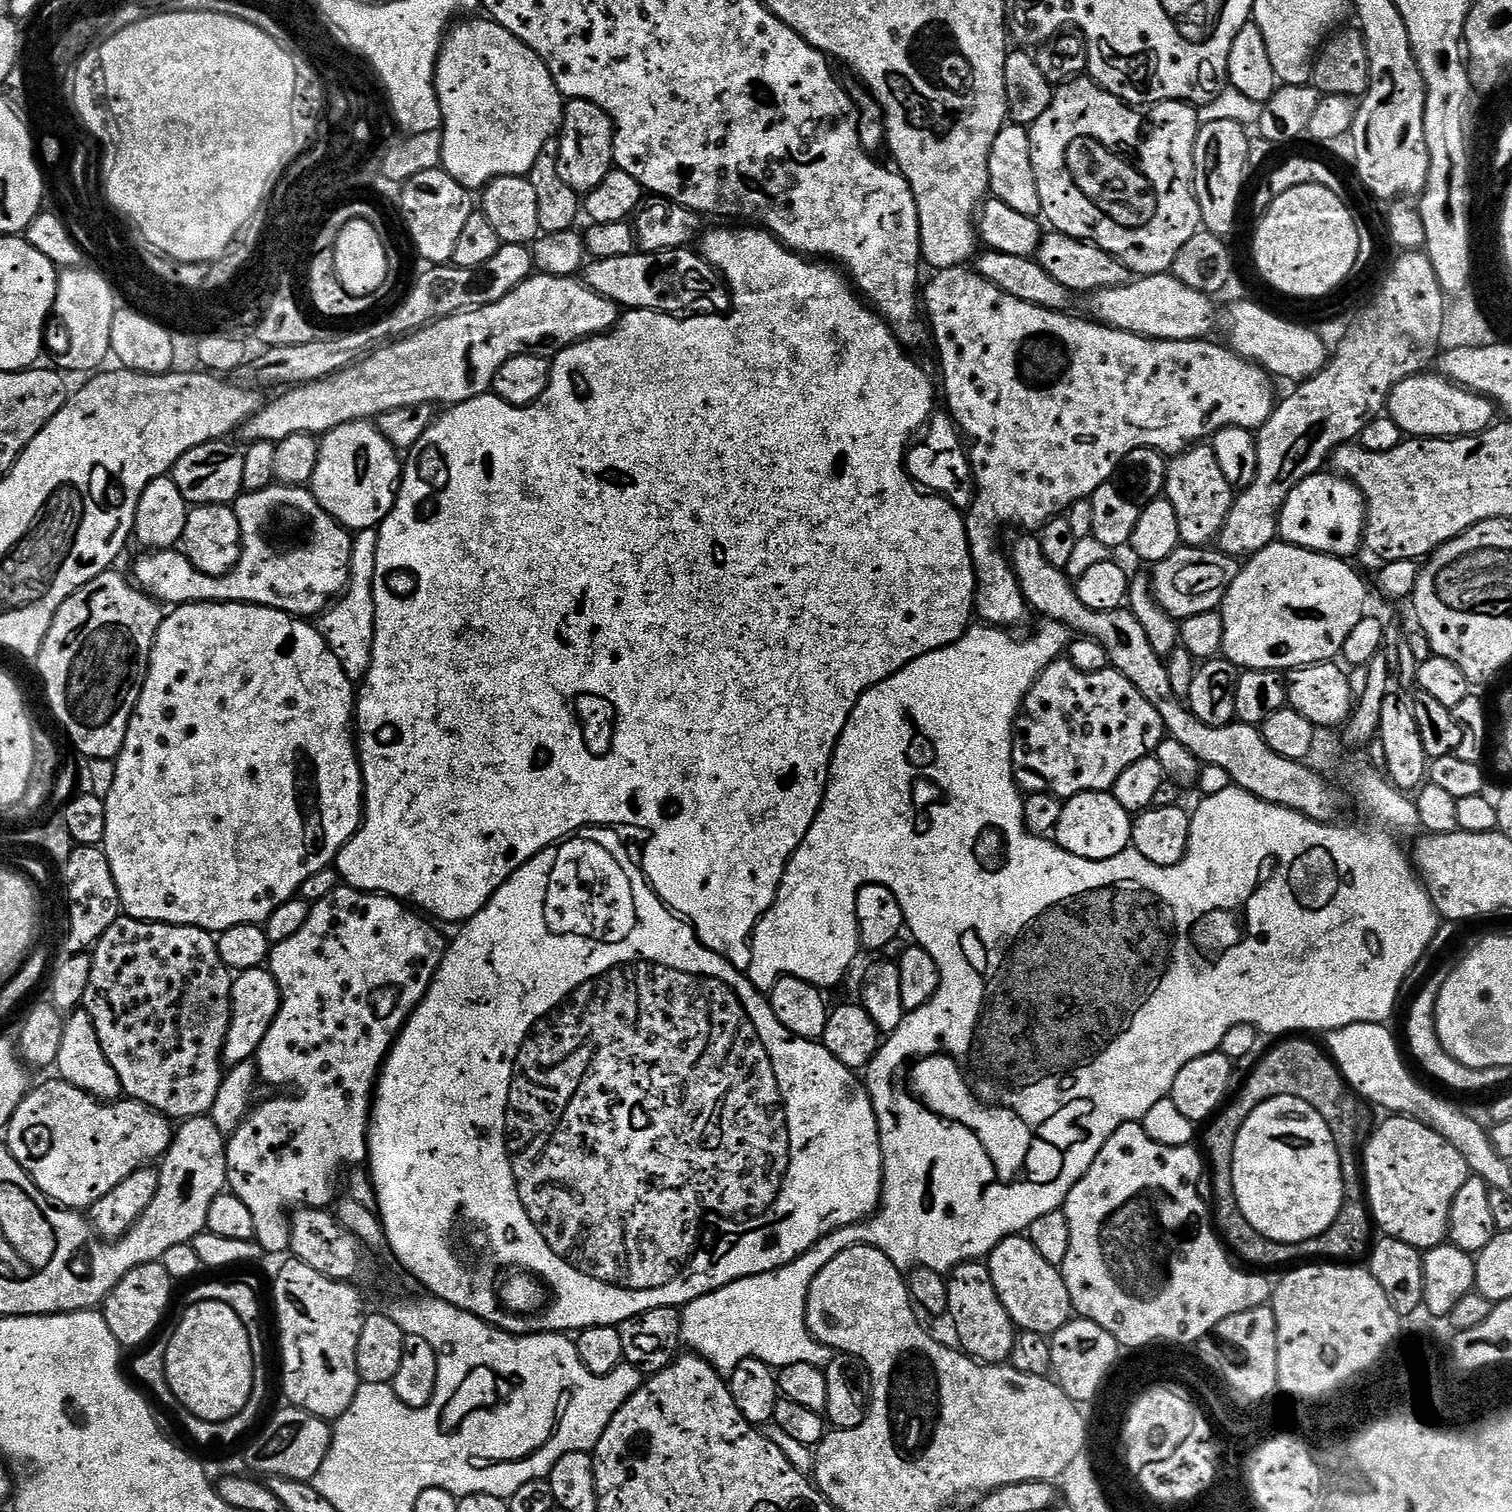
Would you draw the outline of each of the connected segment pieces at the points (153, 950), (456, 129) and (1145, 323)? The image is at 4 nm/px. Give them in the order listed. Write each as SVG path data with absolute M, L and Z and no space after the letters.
M124 914L119 920L102 934L102 938L91 953L92 969L90 970L90 986L86 986L83 1011L90 1014L94 1022L94 1030L98 1030L98 1042L102 1042L102 1050L106 1054L106 1062L114 1066L114 1074L118 1074L118 1082L122 1082L124 1096L150 1106L155 1112L161 1112L172 1122L183 1122L195 1116L207 1116L214 1106L214 1098L218 1098L218 1090L226 1075L224 1059L224 1043L232 1017L232 982L233 973L222 962L222 954L217 937L205 932L202 928L191 928L185 924L154 924L150 920L136 920Z
M468 18L460 22L465 22L465 24L457 23L445 35L444 45L440 48L440 57L436 63L435 85L438 94L438 106L442 110L442 133L444 135L440 163L444 171L450 174L450 178L454 178L454 182L458 182L462 187L469 190L483 190L488 187L491 180L497 180L503 176L527 177L534 166L534 162L538 162L538 158L544 153L546 145L559 133L560 126L564 122L566 97L558 90L550 70L546 70L546 62L542 62L542 58L538 58L538 54L534 54L534 50L530 50L530 46L523 44L518 37L510 34L510 30L506 30L491 18L483 18L484 20L472 19L476 18Z
M1171 274L1142 276L1117 288L1099 288L1091 293L1090 300L1091 319L1110 328L1149 336L1151 340L1203 340L1213 335L1212 327L1218 324L1213 297L1190 290L1190 286L1178 282Z

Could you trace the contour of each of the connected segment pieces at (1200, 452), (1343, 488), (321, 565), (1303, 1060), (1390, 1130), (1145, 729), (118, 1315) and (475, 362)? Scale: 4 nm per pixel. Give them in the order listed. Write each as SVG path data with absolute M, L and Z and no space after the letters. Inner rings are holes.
M1193 446L1180 453L1168 464L1163 495L1178 514L1178 534L1181 545L1202 548L1217 539L1232 509L1234 490L1226 482L1226 474L1218 467L1211 446Z
M1321 470L1290 490L1290 498L1282 506L1278 536L1285 544L1311 552L1352 558L1364 544L1365 515L1364 496L1355 484L1339 474Z
M271 484L266 490L244 492L235 501L234 511L240 523L242 542L240 561L224 576L202 574L180 550L148 550L136 564L134 580L153 600L164 606L182 604L257 604L279 612L289 612L297 618L316 618L321 615L348 587L348 571L352 557L353 537L349 529L326 514L307 488Z
M1288 1038L1277 1043L1280 1044L1277 1048L1270 1049L1257 1062L1256 1069L1249 1074L1248 1081L1240 1088L1240 1093L1237 1096L1235 1093L1227 1101L1226 1106L1221 1108L1211 1123L1205 1127L1209 1128L1205 1132L1203 1129L1202 1132L1202 1140L1204 1136L1202 1152L1210 1165L1212 1196L1216 1199L1214 1227L1221 1241L1230 1249L1231 1255L1237 1261L1245 1260L1245 1262L1240 1262L1256 1270L1287 1269L1297 1263L1290 1256L1294 1257L1298 1250L1296 1250L1296 1244L1274 1242L1270 1238L1258 1234L1258 1230L1254 1230L1254 1226L1250 1226L1250 1222L1246 1222L1246 1214L1242 1214L1242 1210L1238 1206L1238 1198L1234 1194L1234 1174L1232 1173L1234 1142L1238 1138L1246 1118L1254 1110L1258 1110L1258 1106L1262 1106L1262 1102L1270 1102L1270 1098L1291 1094L1298 1098L1308 1098L1308 1104L1314 1106L1314 1110L1318 1110L1322 1114L1322 1118L1327 1124L1339 1126L1339 1124L1352 1124L1356 1120L1356 1102L1358 1103L1358 1100L1352 1088L1349 1087L1336 1064L1323 1051L1320 1053L1308 1040L1311 1039ZM1284 1258L1288 1258L1288 1263Z
M1392 1114L1380 1124L1380 1129L1373 1134L1362 1148L1362 1180L1366 1185L1366 1199L1372 1218L1377 1229L1380 1228L1385 1237L1392 1237L1406 1242L1410 1246L1427 1250L1436 1248L1448 1240L1448 1223L1450 1222L1450 1206L1462 1190L1462 1182L1469 1178L1468 1164L1430 1126L1421 1120L1414 1120L1410 1116Z
M1061 658L1052 661L1049 668L1044 669L1038 679L1033 682L1032 689L1028 691L1028 697L1024 700L1024 707L1020 709L1016 717L1012 738L1012 774L1016 778L1016 784L1021 793L1024 794L1047 792L1050 796L1067 798L1083 792L1106 792L1111 790L1114 782L1118 782L1118 774L1122 774L1122 770L1126 770L1126 766L1134 766L1134 762L1138 762L1142 757L1153 755L1165 738L1164 720L1158 714L1158 710L1154 710L1154 706L1150 706L1150 702L1146 702L1146 698L1142 698L1142 690L1138 690L1138 686L1134 686L1134 682L1130 682L1130 678L1126 678L1111 666L1094 674L1086 674L1082 670L1078 670L1078 666L1074 666L1071 660Z
M161 1262L134 1266L114 1290L104 1299L102 1315L106 1326L110 1326L110 1334L120 1343L121 1349L136 1348L144 1344L160 1328L168 1307L172 1304L172 1287L174 1281Z
M533 274L526 282L522 282L522 286L510 290L510 294L502 298L502 302L475 308L473 312L460 312L450 318L435 320L433 324L427 324L417 332L369 351L363 358L339 369L327 380L315 380L312 384L289 387L285 396L278 397L273 404L265 403L259 412L248 419L242 429L242 435L248 442L275 442L290 438L290 434L323 434L355 420L371 421L402 406L451 406L467 400L478 400L485 395L484 391L487 393L491 389L498 370L502 370L502 362L523 352L548 354L556 349L568 348L580 340L588 339L589 336L600 336L612 329L621 315L621 309L613 300L607 300L602 294L590 290L579 279Z

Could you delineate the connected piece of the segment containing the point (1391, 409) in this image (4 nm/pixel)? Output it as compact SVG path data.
M1419 374L1406 378L1398 382L1398 386L1393 388L1388 396L1387 415L1400 427L1401 433L1412 438L1451 438L1454 436L1474 436L1484 431L1493 423L1498 409L1487 396L1480 396L1476 392L1469 392L1467 388L1462 388L1458 384L1443 375L1428 376L1429 374Z

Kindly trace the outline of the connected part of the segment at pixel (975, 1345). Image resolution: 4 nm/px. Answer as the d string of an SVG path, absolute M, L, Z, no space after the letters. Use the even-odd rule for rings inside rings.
M987 1263L959 1264L957 1268L952 1269L947 1281L947 1315L952 1316L956 1336L960 1339L959 1347L981 1364L1005 1363L1010 1350L1014 1350L1018 1329L1013 1324L1010 1314L1006 1314L1006 1306L1002 1306L1002 1298L998 1298L998 1290L994 1290L994 1282L990 1278Z

